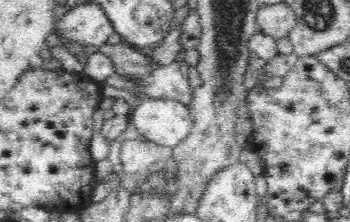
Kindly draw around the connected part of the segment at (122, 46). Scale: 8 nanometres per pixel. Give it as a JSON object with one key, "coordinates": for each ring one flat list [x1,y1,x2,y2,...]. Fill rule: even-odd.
{"coordinates":[[104,42,102,46,99,46,98,51,113,61,116,73,127,78,140,78,140,75,152,72,163,64,161,60,155,60,153,56,136,52,136,48,125,42,118,44]]}

